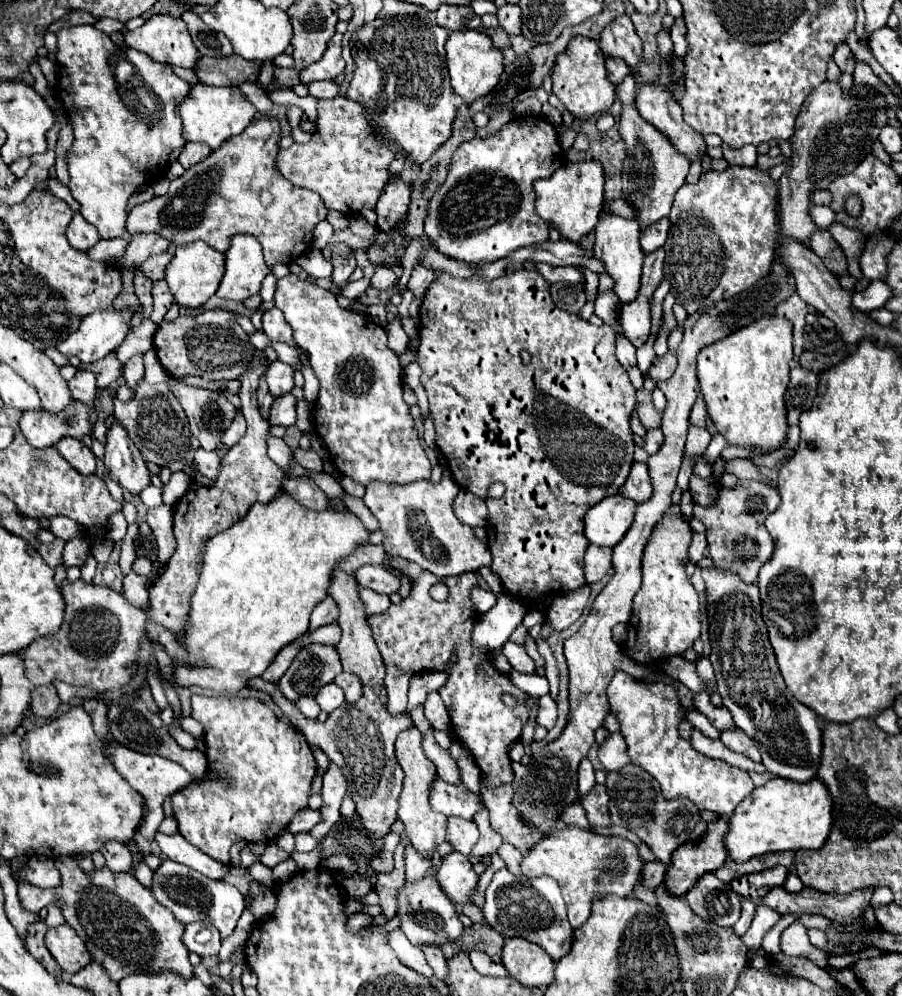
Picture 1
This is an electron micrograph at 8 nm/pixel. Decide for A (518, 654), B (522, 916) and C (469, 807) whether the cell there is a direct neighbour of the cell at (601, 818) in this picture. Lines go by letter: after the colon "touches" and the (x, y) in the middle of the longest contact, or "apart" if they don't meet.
A: apart
B: apart
C: apart

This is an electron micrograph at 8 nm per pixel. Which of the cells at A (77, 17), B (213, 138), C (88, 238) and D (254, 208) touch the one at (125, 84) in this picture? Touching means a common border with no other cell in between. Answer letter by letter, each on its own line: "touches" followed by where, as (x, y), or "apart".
A: touches (82, 24)
B: touches (180, 115)
C: touches (91, 223)
D: touches (125, 225)

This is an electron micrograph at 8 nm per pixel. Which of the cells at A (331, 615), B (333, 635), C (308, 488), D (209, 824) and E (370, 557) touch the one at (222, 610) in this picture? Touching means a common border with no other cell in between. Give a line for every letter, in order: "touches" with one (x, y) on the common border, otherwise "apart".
A: touches (311, 611)
B: touches (300, 635)
C: touches (301, 503)
D: touches (228, 694)
E: touches (351, 552)

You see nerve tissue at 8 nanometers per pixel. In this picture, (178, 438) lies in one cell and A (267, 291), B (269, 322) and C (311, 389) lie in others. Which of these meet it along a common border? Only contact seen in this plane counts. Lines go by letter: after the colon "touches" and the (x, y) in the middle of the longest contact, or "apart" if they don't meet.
A: apart
B: apart
C: apart

